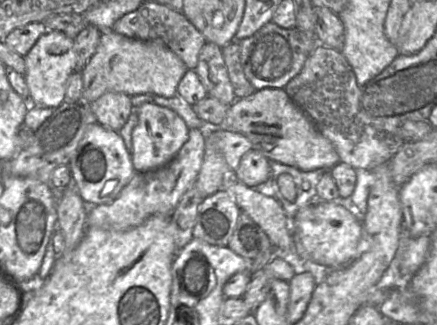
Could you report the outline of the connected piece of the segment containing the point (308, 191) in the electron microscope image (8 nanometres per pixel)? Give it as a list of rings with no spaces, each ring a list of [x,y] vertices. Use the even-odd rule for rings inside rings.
[[[270,161],[272,190],[285,211],[286,216],[292,220],[295,214],[303,207],[317,200],[317,184],[321,177],[330,172],[327,168],[319,168],[313,171],[302,171],[293,166],[285,165],[277,161]],[[281,174],[292,176],[296,186],[296,199],[288,201],[278,187],[277,179]]]

